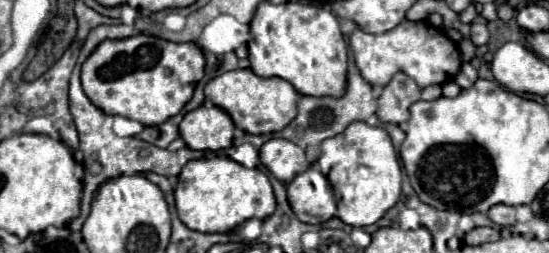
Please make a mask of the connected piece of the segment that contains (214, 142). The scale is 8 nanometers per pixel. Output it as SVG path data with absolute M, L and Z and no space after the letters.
M209 102L187 112L179 124L179 134L193 150L221 150L233 142L235 124L221 110Z

